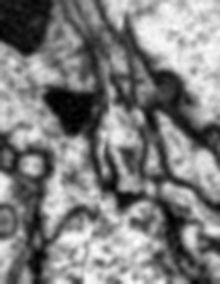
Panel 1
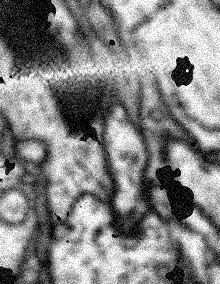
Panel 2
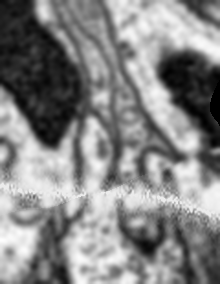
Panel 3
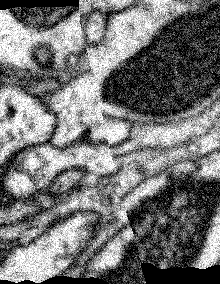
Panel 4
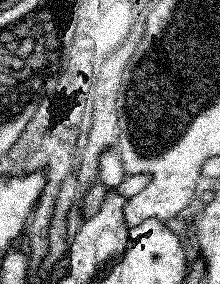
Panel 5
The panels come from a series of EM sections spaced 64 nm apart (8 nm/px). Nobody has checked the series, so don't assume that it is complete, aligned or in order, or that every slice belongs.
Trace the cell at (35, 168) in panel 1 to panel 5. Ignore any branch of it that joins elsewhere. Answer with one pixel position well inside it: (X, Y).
(218, 167)

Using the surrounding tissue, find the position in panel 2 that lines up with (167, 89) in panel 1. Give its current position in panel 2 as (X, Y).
(172, 102)

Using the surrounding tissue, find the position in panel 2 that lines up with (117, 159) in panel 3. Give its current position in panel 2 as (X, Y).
(144, 157)

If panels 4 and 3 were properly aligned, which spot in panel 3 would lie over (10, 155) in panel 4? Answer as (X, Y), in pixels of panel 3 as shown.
(126, 245)

